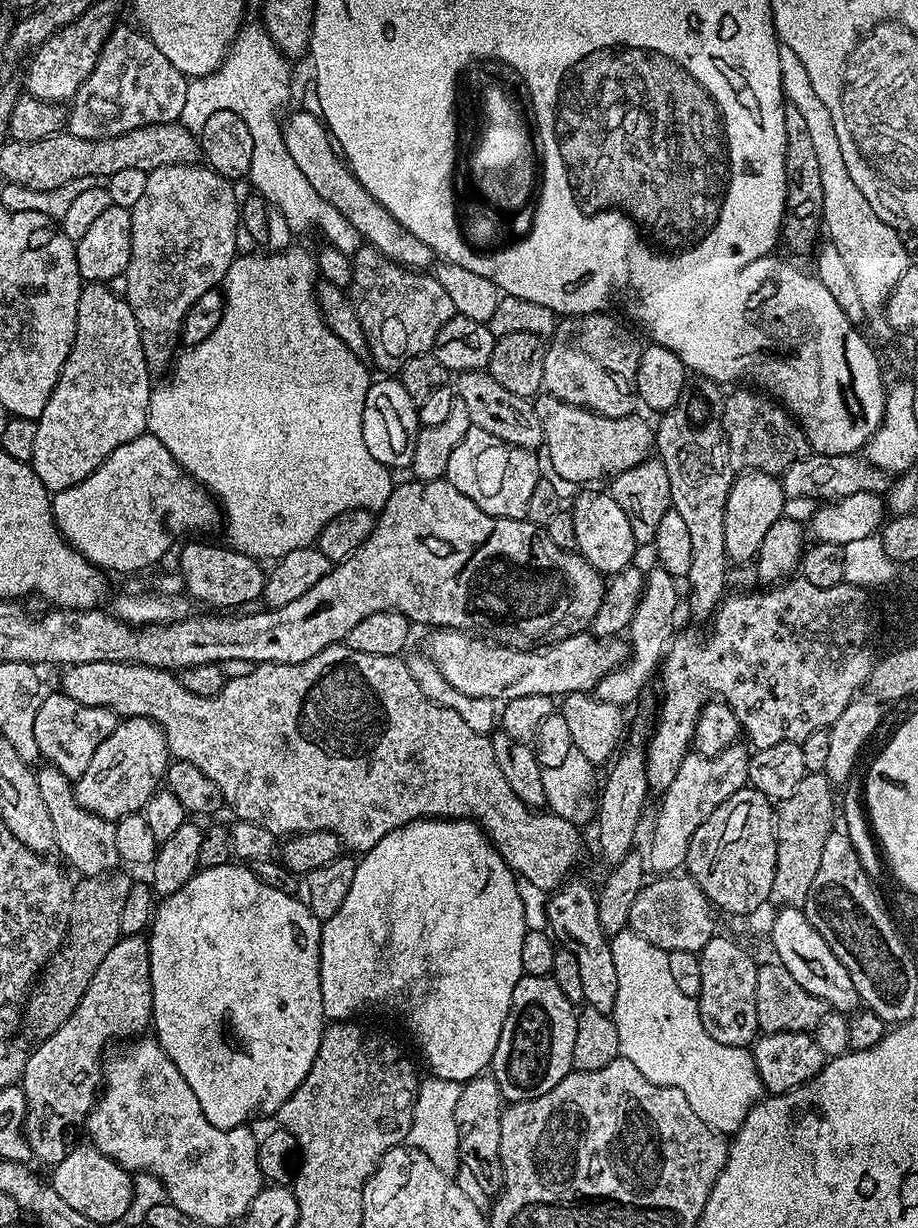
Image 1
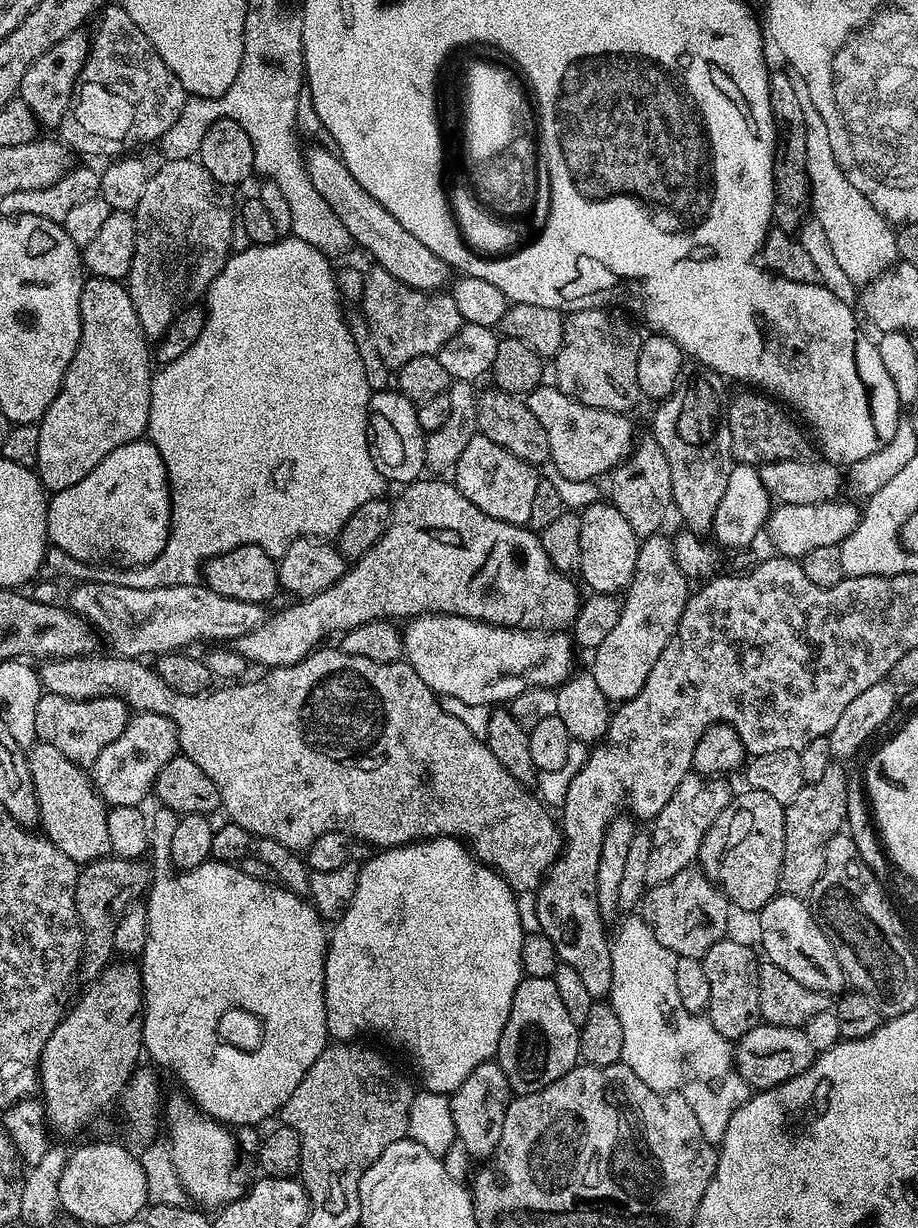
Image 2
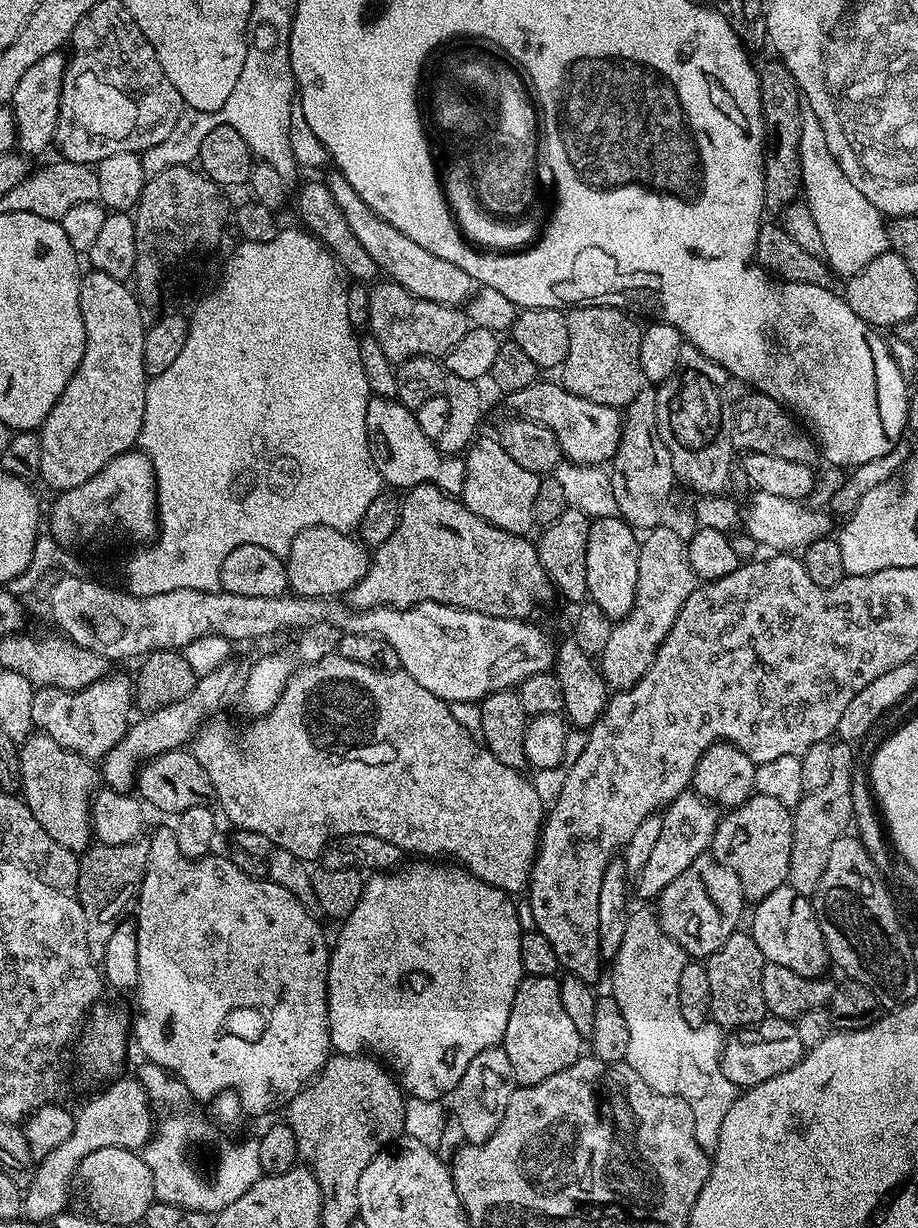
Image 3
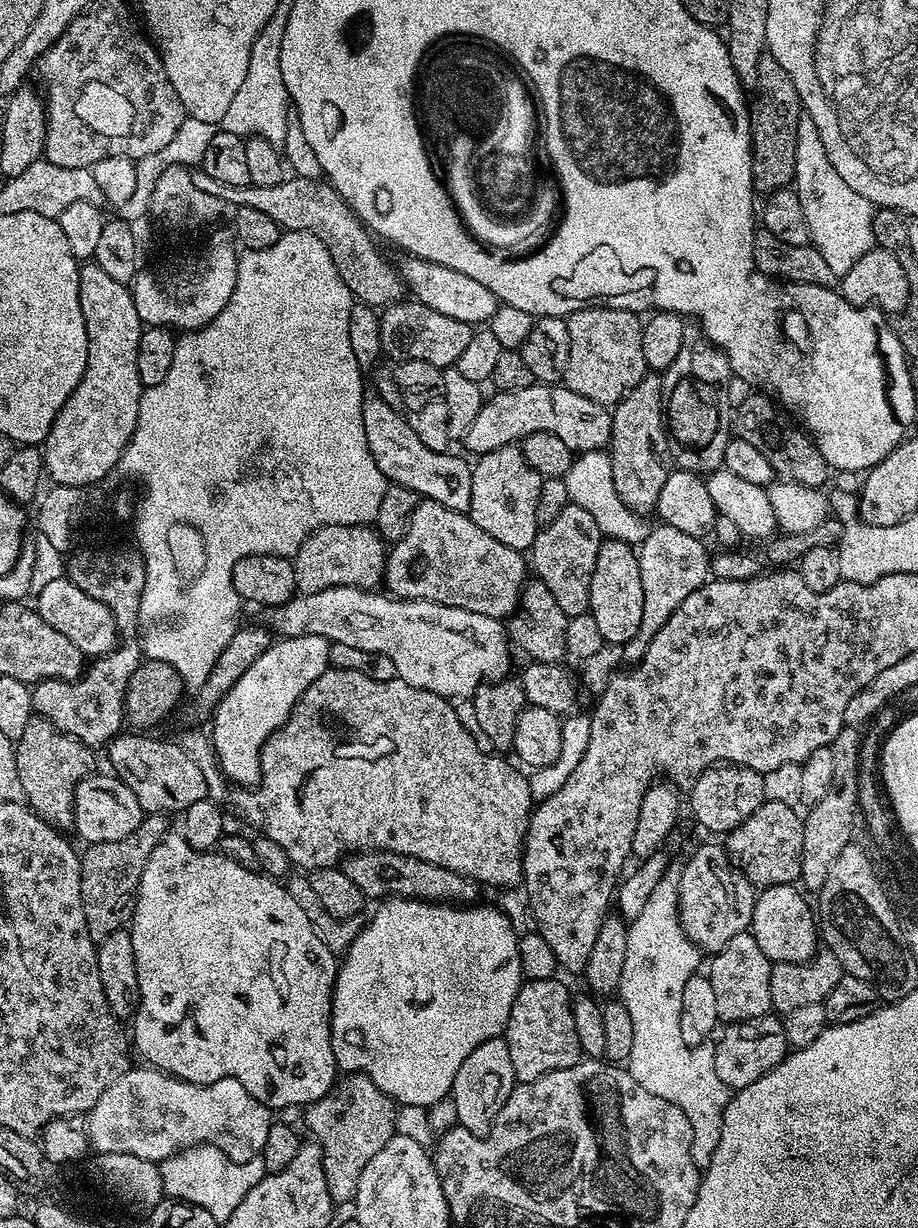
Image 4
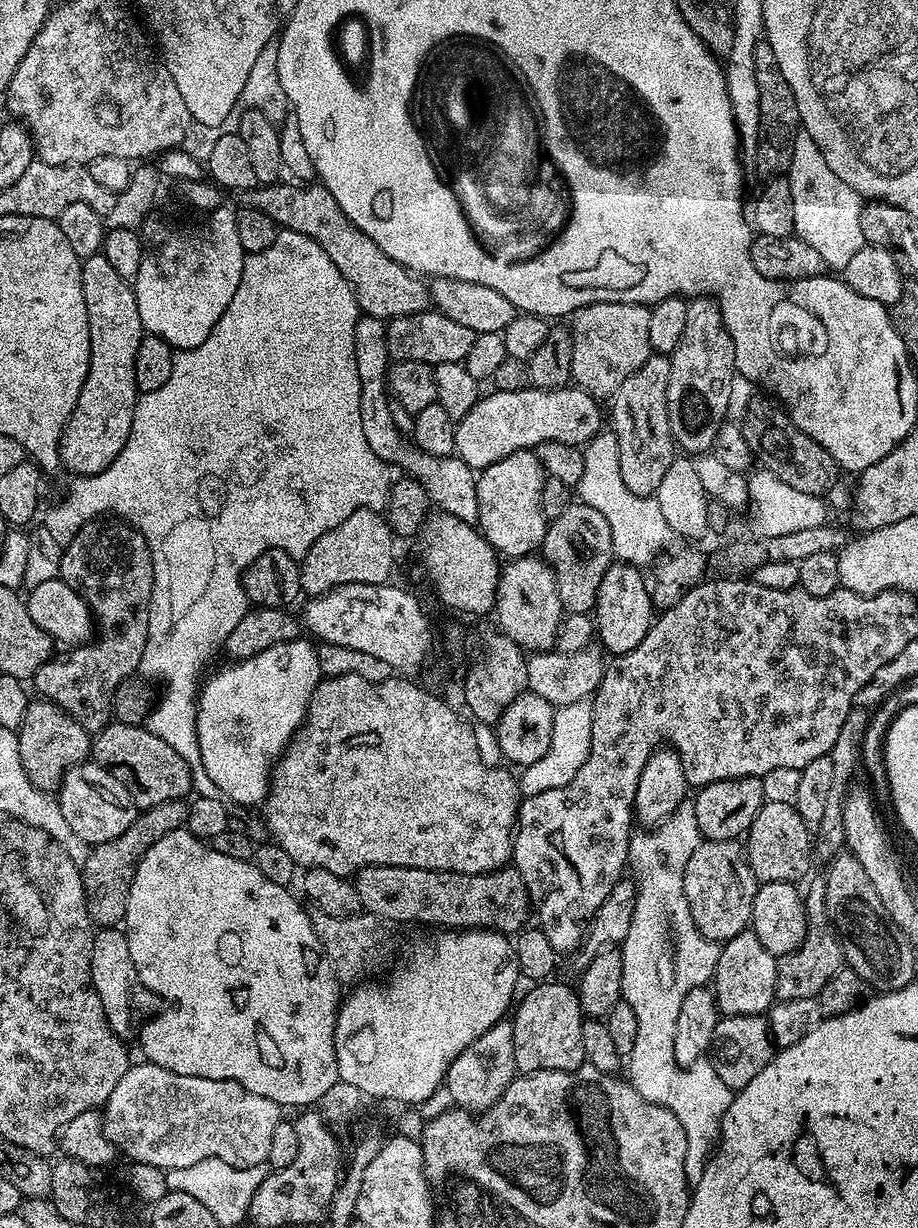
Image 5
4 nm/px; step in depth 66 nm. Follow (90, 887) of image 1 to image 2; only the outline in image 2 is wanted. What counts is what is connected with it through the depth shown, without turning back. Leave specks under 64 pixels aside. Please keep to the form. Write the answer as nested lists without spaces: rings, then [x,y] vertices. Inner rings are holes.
[[[109,854],[103,856],[101,860],[95,860],[80,868],[80,877],[76,879],[76,914],[80,917],[81,925],[86,929],[86,943],[84,946],[84,955],[80,961],[79,975],[85,976],[85,981],[91,982],[108,967],[114,956],[114,930],[116,923],[120,921],[120,915],[125,908],[137,899],[136,896],[145,891],[150,884],[150,875],[148,868],[144,865],[143,859],[127,860],[126,857]]]

